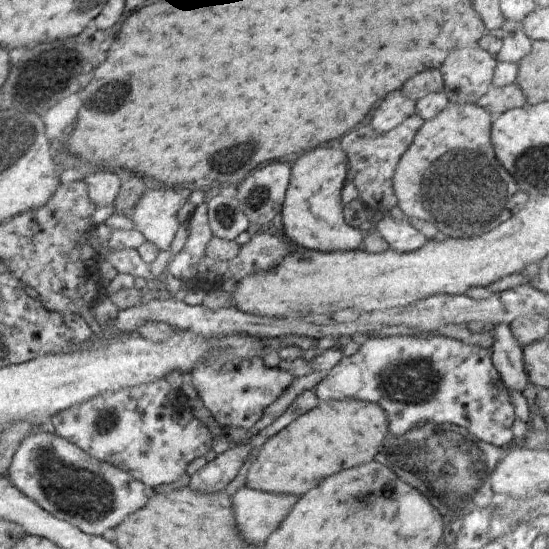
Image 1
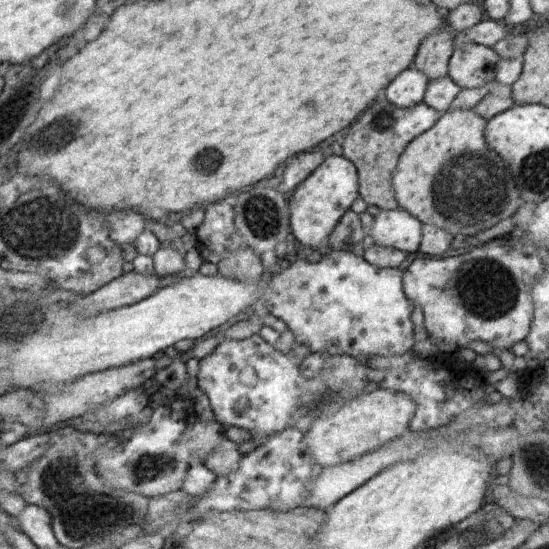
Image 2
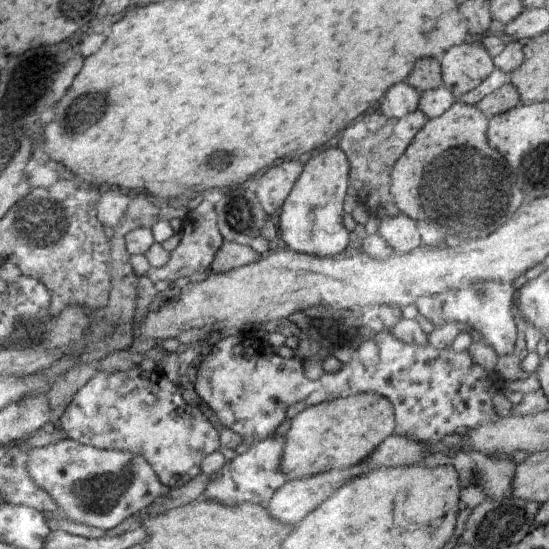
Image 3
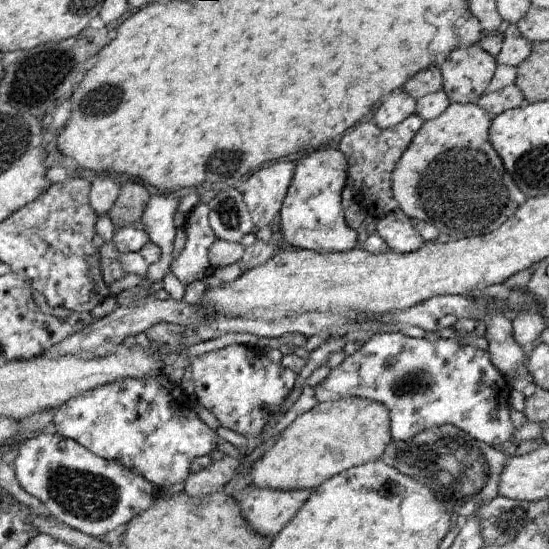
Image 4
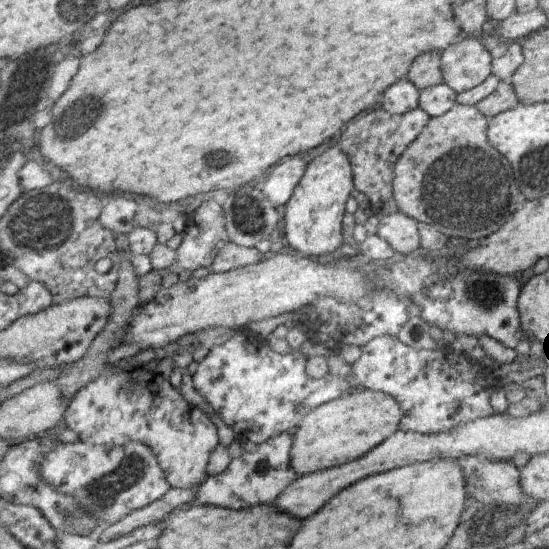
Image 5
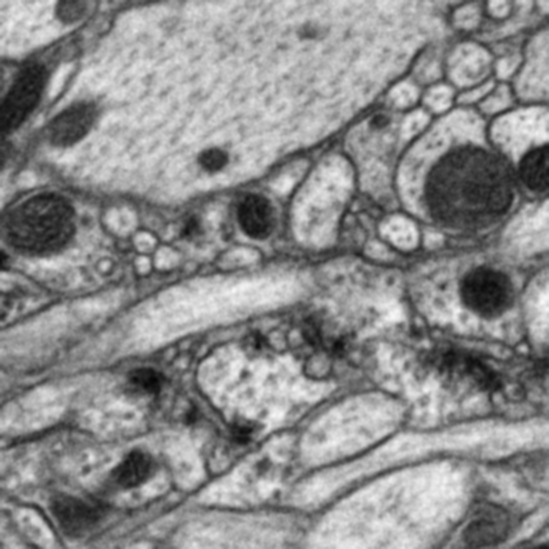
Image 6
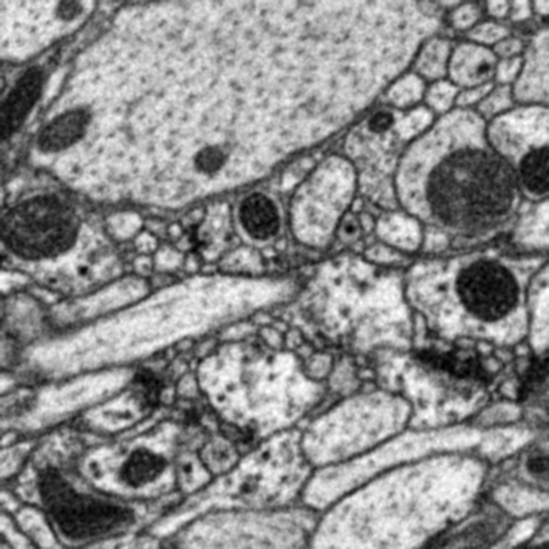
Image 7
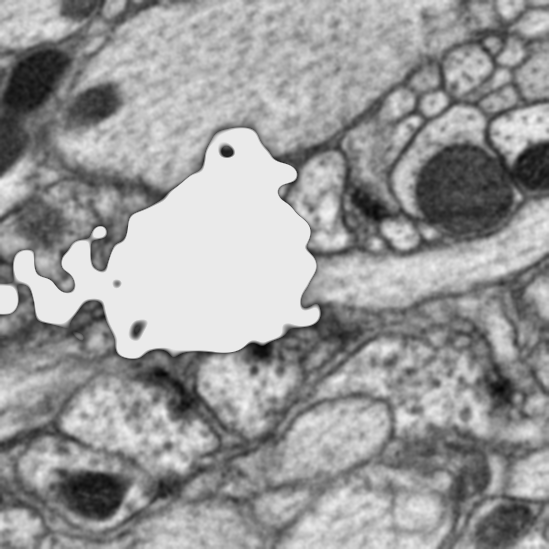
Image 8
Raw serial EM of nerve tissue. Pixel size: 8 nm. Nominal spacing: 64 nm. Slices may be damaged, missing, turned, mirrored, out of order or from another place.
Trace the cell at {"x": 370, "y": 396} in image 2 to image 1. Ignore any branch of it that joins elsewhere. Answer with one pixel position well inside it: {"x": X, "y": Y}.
{"x": 338, "y": 435}

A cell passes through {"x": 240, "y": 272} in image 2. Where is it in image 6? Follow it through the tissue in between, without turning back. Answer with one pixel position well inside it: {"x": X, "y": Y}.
{"x": 238, "y": 257}

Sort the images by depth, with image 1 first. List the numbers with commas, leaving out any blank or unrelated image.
1, 4, 8, 3, 5, 6, 7, 2

